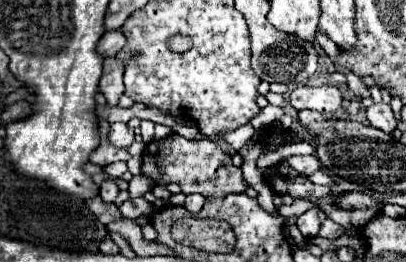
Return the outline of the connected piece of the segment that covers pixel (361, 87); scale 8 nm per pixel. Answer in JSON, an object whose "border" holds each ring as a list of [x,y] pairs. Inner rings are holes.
{"border":[[[336,64],[336,70],[342,72],[342,74],[348,78],[348,88],[354,92],[354,96],[360,96],[360,98],[368,98],[368,96],[370,96],[370,90],[368,90],[368,86],[362,82],[362,78],[352,76],[352,72],[346,72],[346,70],[338,68],[338,64]]]}

